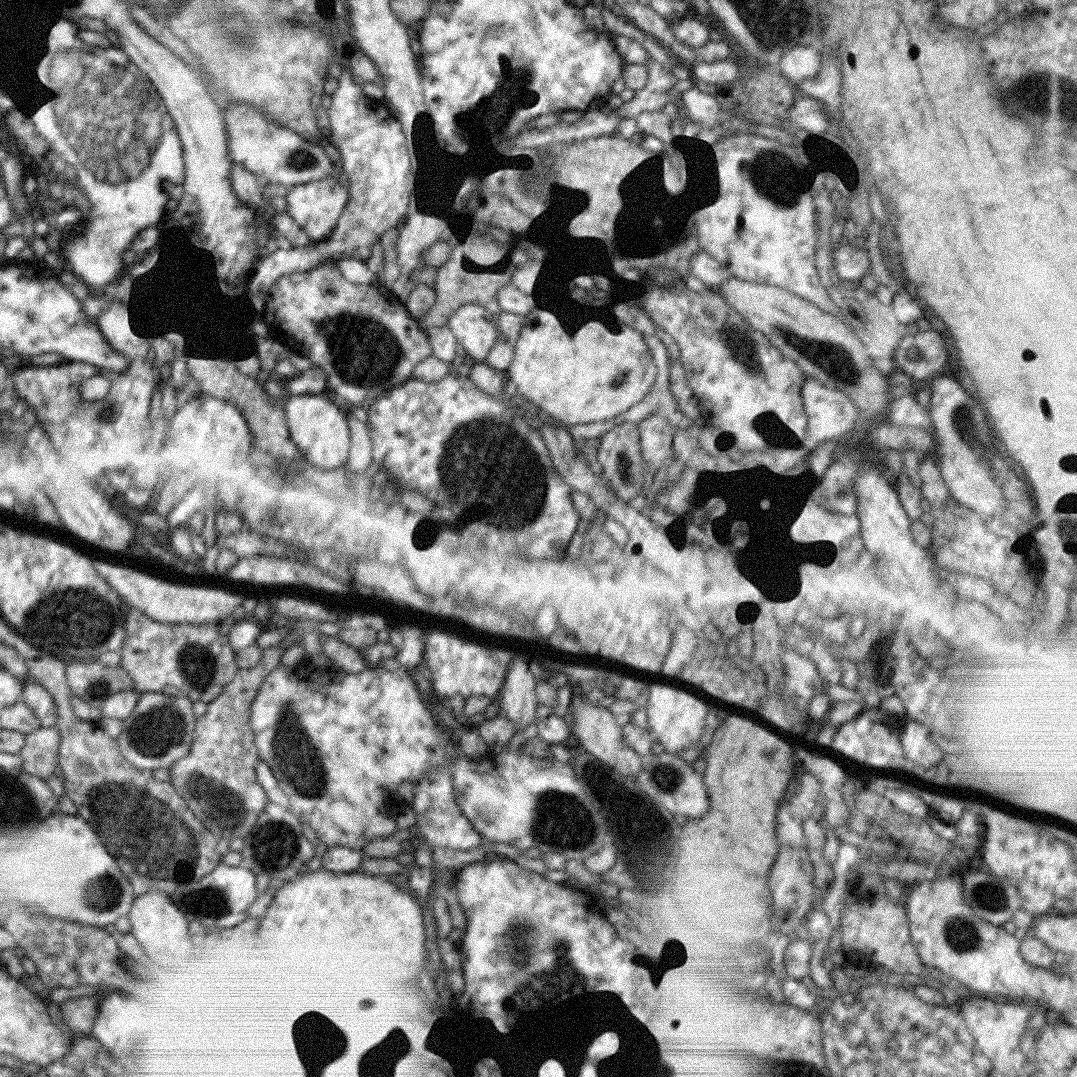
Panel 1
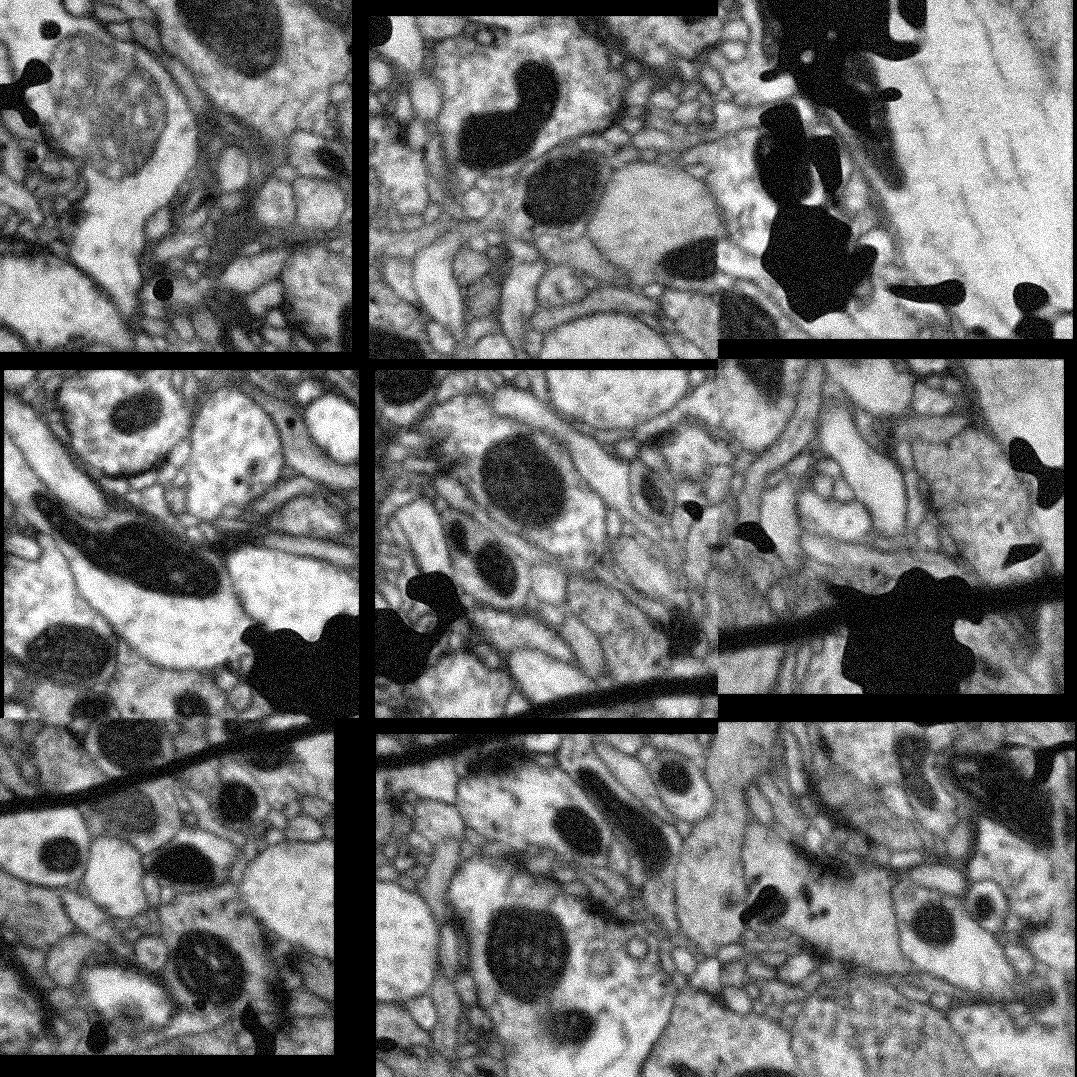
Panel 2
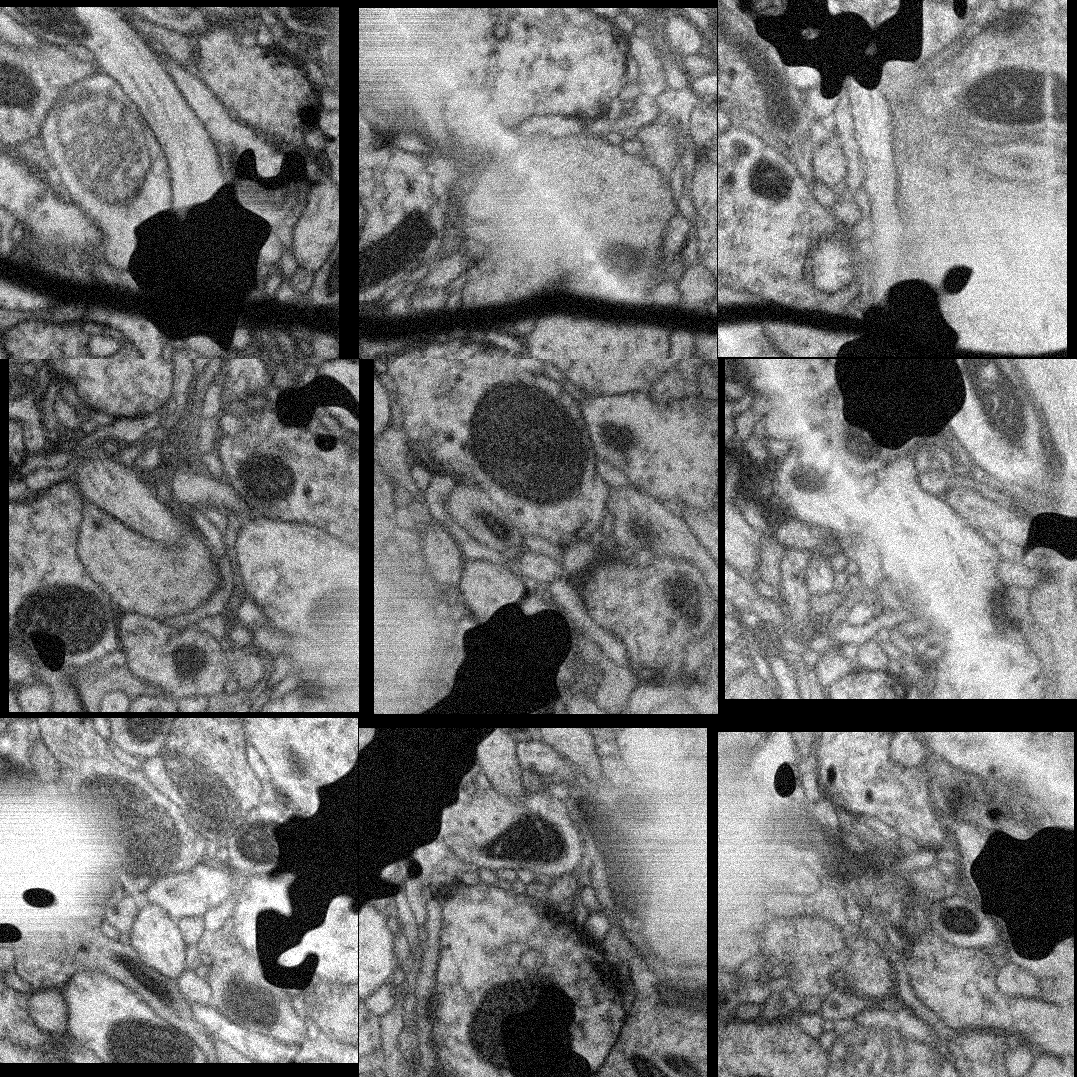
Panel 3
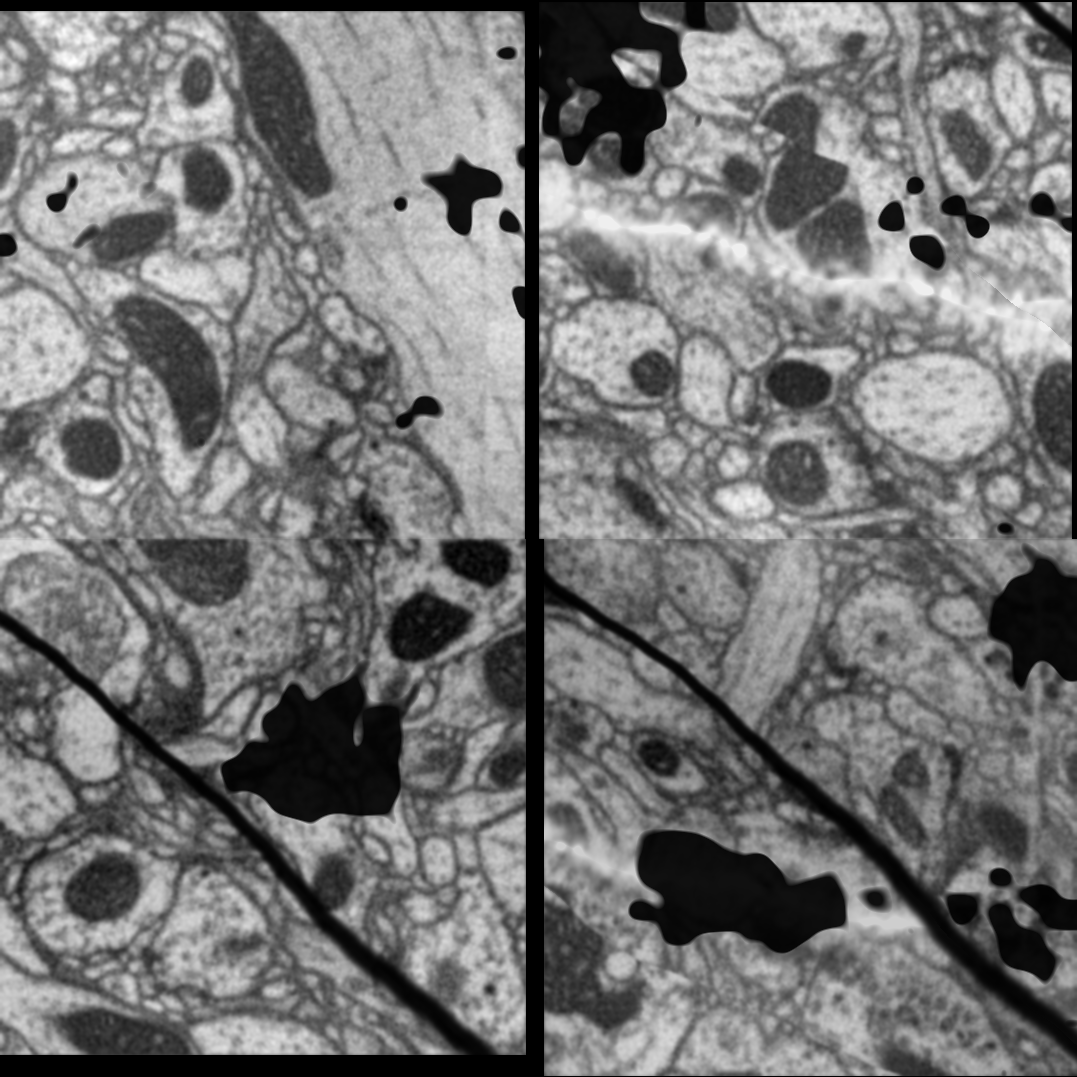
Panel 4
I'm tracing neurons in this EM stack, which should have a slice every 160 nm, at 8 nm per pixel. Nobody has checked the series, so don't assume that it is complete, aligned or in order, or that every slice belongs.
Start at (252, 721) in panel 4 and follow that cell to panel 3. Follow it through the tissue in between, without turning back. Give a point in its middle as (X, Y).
(317, 233)

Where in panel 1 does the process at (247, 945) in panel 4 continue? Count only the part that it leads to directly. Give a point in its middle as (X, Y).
(210, 437)

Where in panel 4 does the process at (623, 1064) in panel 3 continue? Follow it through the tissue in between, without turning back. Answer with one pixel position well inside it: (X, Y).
(726, 1049)

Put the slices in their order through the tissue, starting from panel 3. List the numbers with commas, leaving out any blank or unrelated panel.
3, 1, 2, 4

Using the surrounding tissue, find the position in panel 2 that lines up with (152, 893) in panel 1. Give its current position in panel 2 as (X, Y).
(109, 854)

